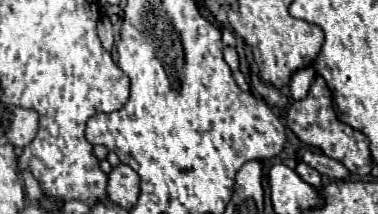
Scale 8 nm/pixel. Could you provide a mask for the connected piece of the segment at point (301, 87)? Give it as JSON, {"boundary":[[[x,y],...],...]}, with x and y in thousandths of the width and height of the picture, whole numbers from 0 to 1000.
{"boundary":[[[799,318],[799,327],[788,327],[788,336],[772,355],[772,374],[767,374],[767,439],[772,439],[778,467],[810,458],[815,411],[820,411],[820,393],[831,383],[831,355],[836,355],[836,336],[831,336],[825,318]]]}

